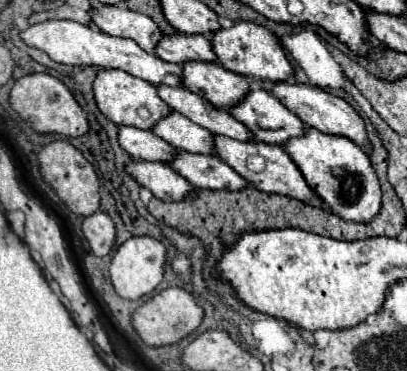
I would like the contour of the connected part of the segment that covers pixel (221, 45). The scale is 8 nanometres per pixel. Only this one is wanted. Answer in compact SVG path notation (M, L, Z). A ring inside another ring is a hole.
M237 21L233 27L219 29L217 33L213 33L211 43L217 53L219 63L233 73L253 77L257 81L269 81L269 83L281 83L295 75L295 69L289 63L279 37L271 33L267 27L261 27L257 23Z

